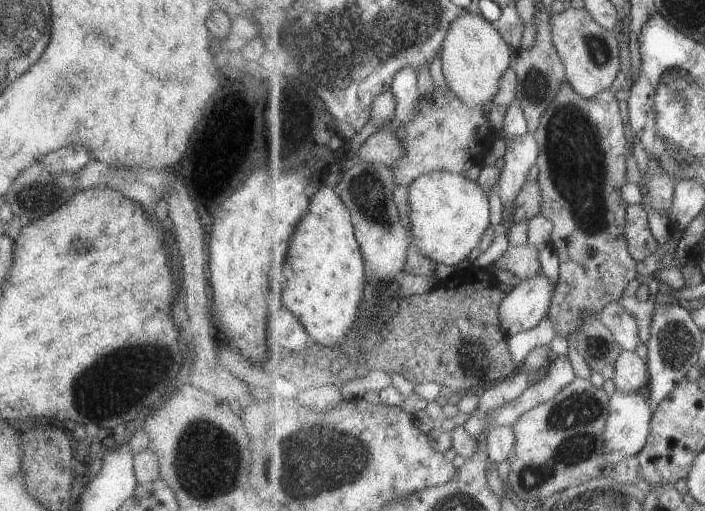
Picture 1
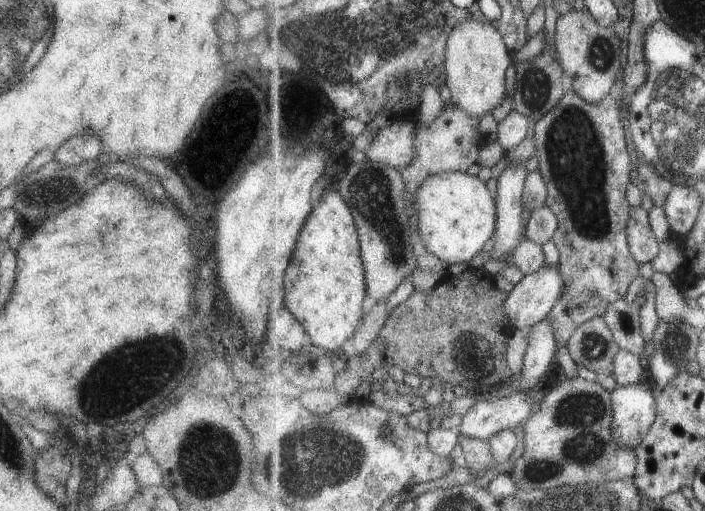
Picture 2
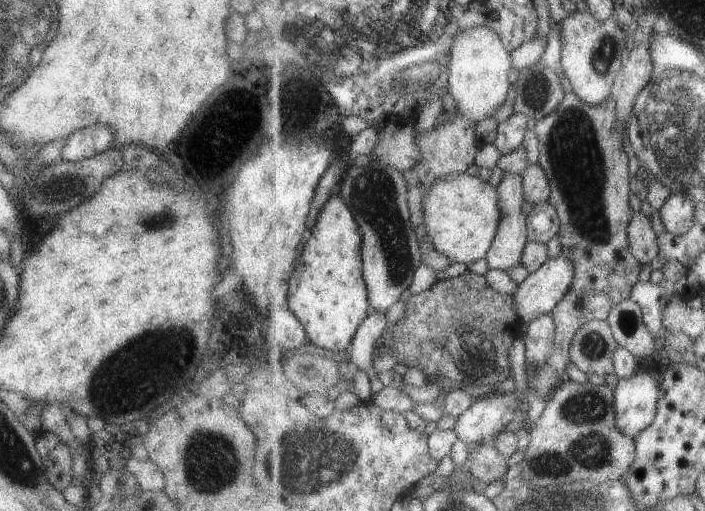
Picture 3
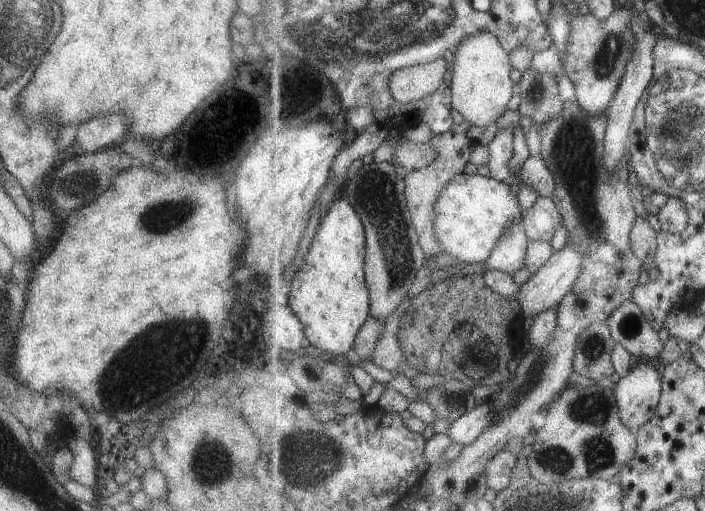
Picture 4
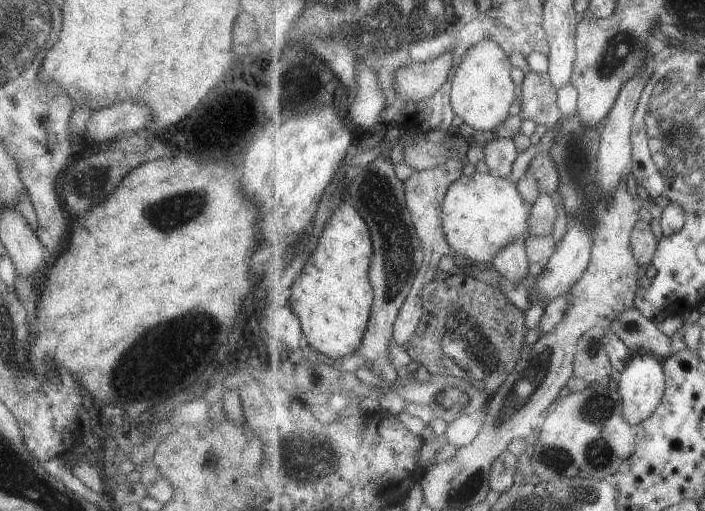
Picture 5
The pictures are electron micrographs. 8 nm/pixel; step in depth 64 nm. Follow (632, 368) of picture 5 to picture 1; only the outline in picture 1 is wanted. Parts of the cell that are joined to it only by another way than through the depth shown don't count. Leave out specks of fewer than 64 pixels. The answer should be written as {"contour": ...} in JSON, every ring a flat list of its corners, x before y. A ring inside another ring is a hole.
{"contour":[[646,390,635,392,615,392,610,397,609,420,605,430,605,466,613,466,625,458,638,456,651,434,653,408]]}

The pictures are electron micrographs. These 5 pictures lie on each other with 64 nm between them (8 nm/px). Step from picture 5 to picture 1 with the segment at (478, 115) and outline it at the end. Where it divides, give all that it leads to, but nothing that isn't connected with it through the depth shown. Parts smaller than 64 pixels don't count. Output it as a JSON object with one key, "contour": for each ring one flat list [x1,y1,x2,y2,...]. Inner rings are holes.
{"contour":[[473,12,463,14,451,24,440,51,447,85,469,108,486,107,487,102,491,102,499,92,499,84,510,67,513,50,491,21]]}

